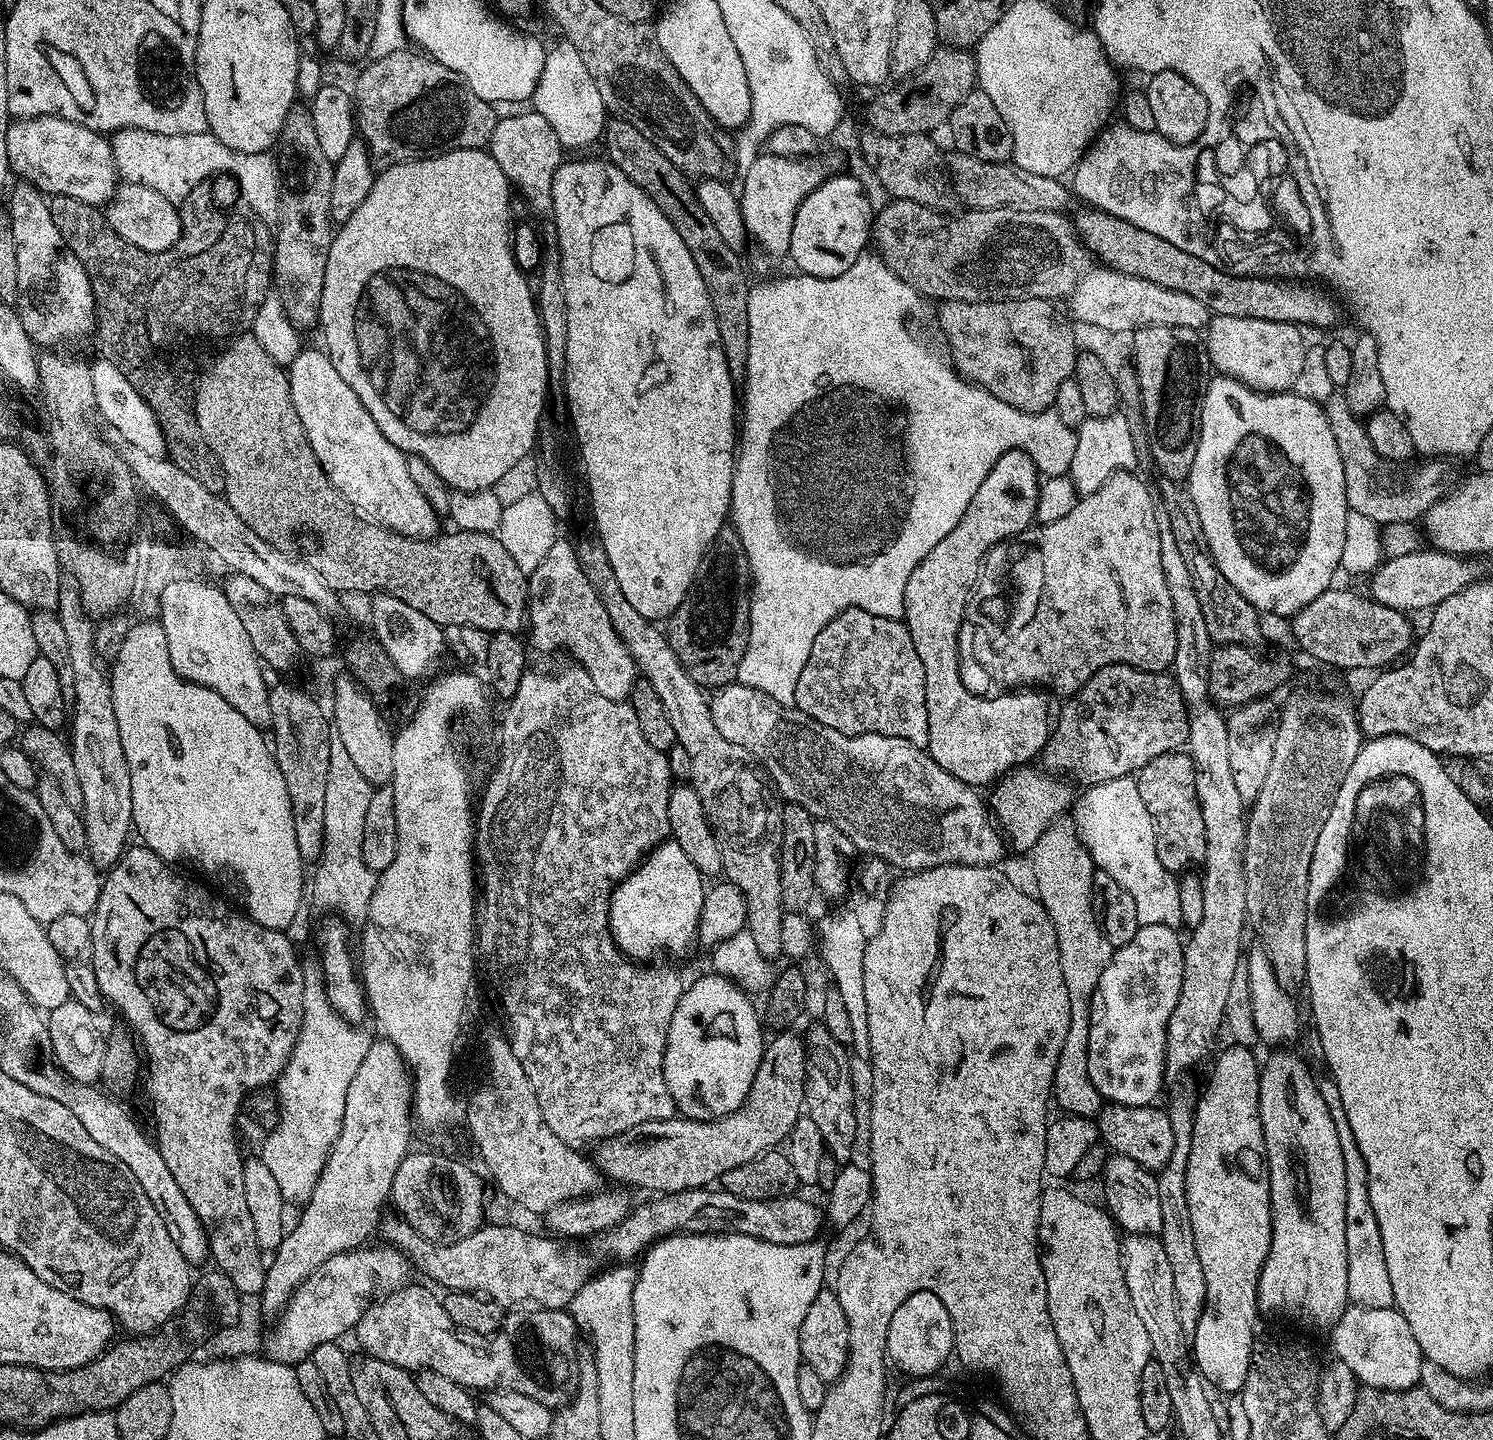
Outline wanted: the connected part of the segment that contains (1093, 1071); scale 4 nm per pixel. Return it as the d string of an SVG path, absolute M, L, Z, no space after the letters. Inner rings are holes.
M1141 924L1138 934L1134 934L1134 938L1130 938L1130 942L1126 942L1126 946L1115 949L1110 958L1110 962L1106 966L1106 970L1102 970L1102 978L1098 978L1098 986L1091 998L1091 1014L1088 1019L1090 1026L1090 1034L1087 1040L1087 1074L1090 1076L1095 1089L1102 1091L1109 1098L1110 1104L1122 1104L1132 1107L1146 1107L1157 1103L1156 1095L1160 1092L1160 1086L1166 1082L1164 1075L1164 1059L1166 1058L1166 1030L1170 1022L1170 1014L1174 1014L1174 1006L1178 1006L1178 994L1182 988L1182 970L1184 969L1184 946L1185 941L1180 940L1180 936L1176 933L1177 929L1170 924ZM1110 1064L1108 1070L1110 1072L1108 1078L1110 1081L1104 1083L1104 1066Z

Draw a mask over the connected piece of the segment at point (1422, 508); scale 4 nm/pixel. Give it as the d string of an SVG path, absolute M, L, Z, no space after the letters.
M1333 394L1326 401L1326 411L1330 430L1334 430L1334 442L1338 442L1338 454L1342 454L1342 470L1348 468L1348 488L1346 496L1352 496L1352 503L1360 508L1358 514L1366 514L1366 518L1376 521L1377 524L1385 526L1392 523L1412 524L1423 518L1439 500L1448 495L1450 489L1457 483L1458 477L1452 469L1453 461L1448 458L1424 458L1421 464L1415 462L1400 463L1394 460L1387 460L1374 450L1367 437L1365 421L1355 416L1342 394Z

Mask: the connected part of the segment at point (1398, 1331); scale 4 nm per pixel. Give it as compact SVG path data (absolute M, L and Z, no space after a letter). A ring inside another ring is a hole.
M1352 1304L1345 1308L1330 1329L1335 1357L1350 1367L1365 1387L1396 1391L1415 1387L1420 1380L1423 1356L1418 1340L1410 1331L1410 1322L1395 1306L1367 1308Z

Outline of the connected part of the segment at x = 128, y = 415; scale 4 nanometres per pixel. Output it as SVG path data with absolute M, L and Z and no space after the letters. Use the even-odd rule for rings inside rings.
M96 358L90 364L92 373L92 399L97 413L104 415L105 425L108 428L116 428L126 441L133 443L139 449L147 453L163 457L166 449L164 447L164 431L159 425L154 410L146 403L142 394L136 389L135 383L124 376L123 368L112 358Z

